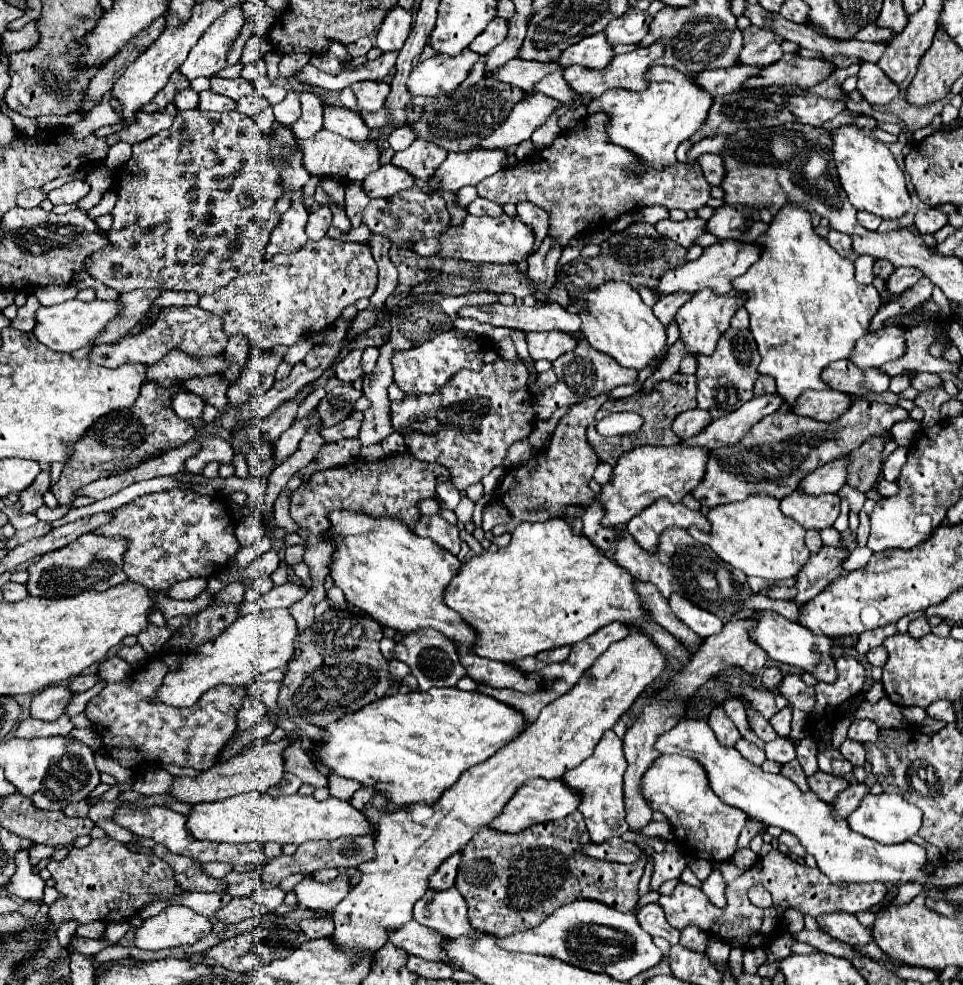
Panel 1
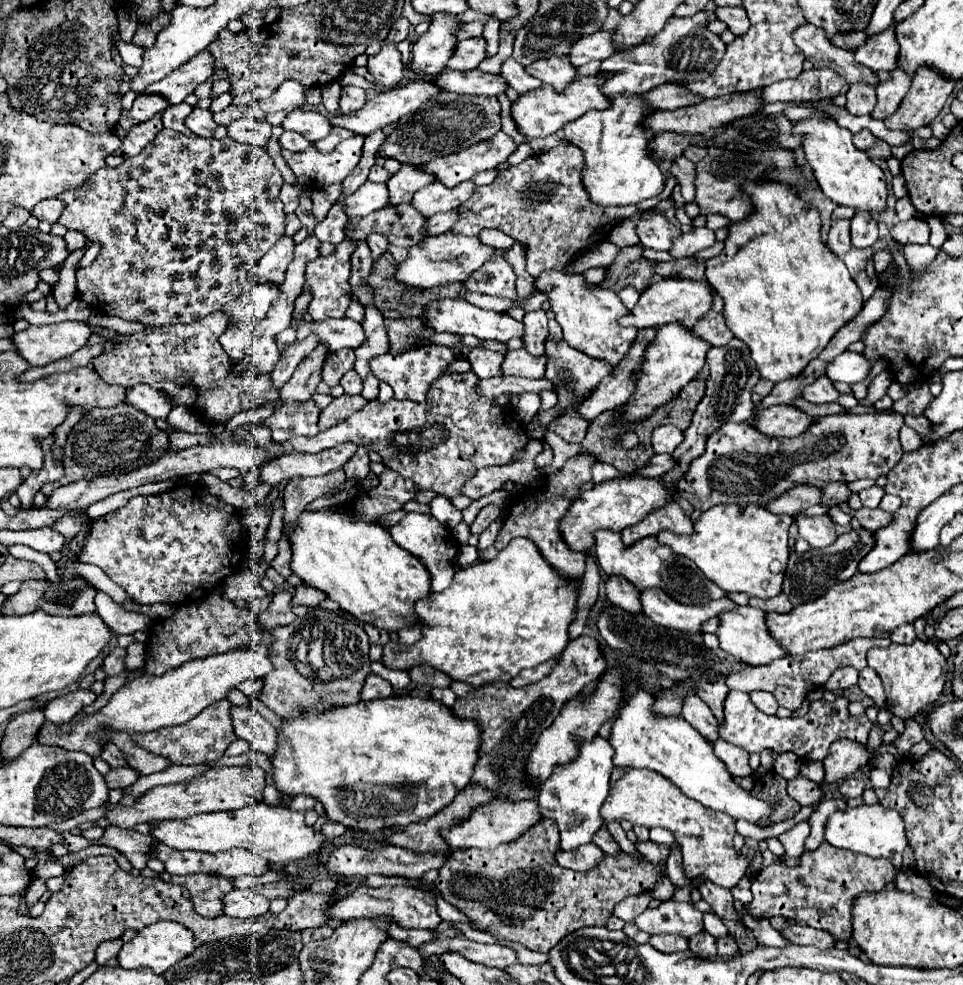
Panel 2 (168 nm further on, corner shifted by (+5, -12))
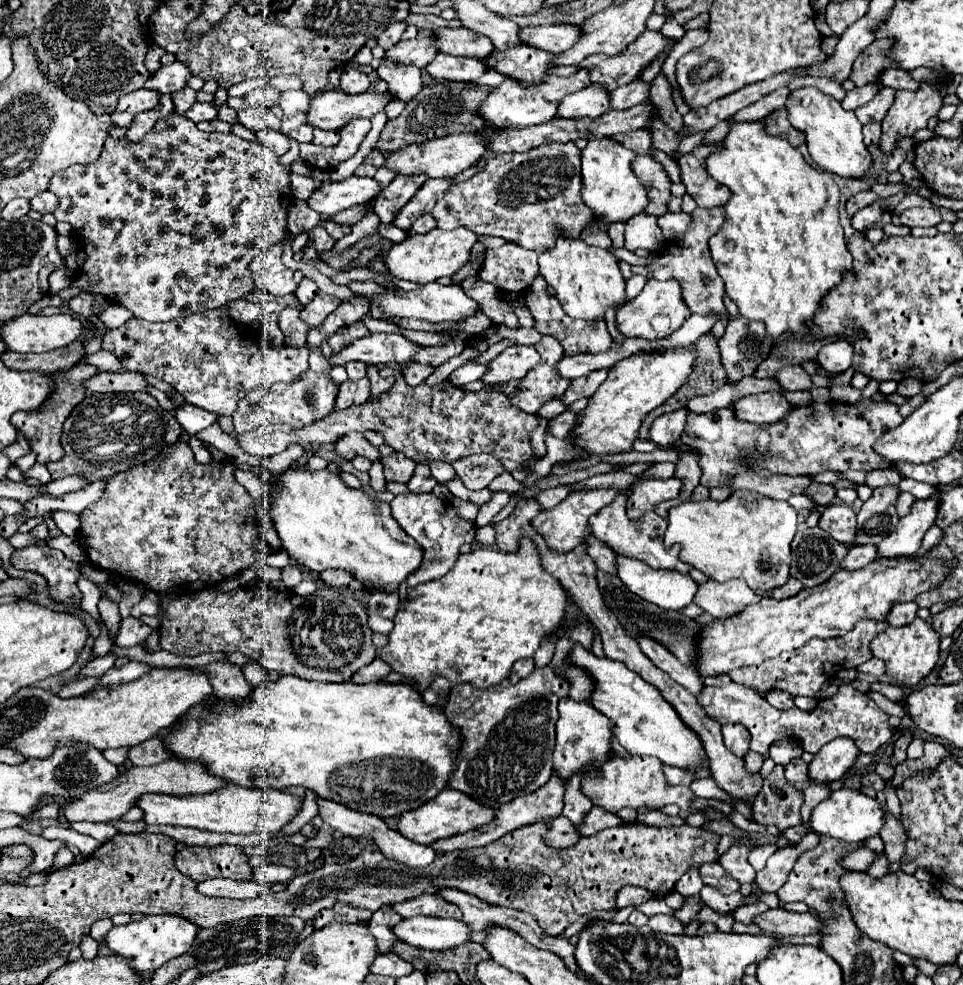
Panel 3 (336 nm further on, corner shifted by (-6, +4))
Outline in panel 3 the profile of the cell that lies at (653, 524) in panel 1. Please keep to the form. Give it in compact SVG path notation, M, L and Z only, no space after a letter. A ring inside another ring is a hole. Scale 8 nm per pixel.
M641 478L641 480L633 482L629 486L631 496L627 498L627 516L631 520L641 518L645 512L653 510L655 504L669 500L669 498L677 498L681 486L683 484L679 478L669 478L669 480Z

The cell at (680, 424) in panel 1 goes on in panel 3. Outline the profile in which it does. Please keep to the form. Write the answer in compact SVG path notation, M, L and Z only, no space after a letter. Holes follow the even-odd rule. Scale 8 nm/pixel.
M685 408L675 410L671 414L663 414L653 420L653 424L649 428L649 438L661 448L671 448L675 444L675 440L679 440L679 436L683 434L685 422L687 422Z

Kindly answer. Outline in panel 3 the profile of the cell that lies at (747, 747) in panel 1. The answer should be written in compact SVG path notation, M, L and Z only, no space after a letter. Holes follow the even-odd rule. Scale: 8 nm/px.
M741 724L723 726L723 742L727 744L727 750L731 750L739 758L749 752L749 732Z

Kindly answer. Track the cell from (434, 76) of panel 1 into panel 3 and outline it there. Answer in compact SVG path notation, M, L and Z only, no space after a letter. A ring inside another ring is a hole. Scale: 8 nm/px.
M325 90L311 98L307 124L319 130L339 130L351 118L371 118L373 114L381 112L389 100L393 100L389 92L377 94L375 90L367 90L351 96L341 90Z

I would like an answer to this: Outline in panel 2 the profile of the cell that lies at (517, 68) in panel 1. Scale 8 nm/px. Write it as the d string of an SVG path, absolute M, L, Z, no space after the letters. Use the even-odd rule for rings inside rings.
M444 70L436 76L436 84L442 90L456 92L456 94L484 94L484 96L500 96L506 94L508 82L500 74L486 74L480 70L456 72Z

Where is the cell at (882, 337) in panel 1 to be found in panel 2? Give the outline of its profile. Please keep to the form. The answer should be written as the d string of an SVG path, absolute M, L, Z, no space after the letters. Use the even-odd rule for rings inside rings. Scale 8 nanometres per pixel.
M844 352L836 356L826 366L826 374L832 382L846 382L846 384L858 384L864 382L870 376L872 360L868 360L864 354L858 352Z

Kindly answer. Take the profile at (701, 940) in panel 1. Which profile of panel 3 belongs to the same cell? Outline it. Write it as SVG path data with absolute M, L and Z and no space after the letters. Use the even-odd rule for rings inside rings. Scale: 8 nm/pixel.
M655 914L649 918L647 926L653 932L663 932L663 934L683 934L683 924L679 920L675 920L673 916L665 916L665 914Z

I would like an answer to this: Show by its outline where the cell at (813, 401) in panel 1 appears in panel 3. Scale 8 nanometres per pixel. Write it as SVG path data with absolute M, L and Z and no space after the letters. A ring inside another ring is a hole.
M761 392L745 396L733 404L733 412L743 422L771 424L781 420L793 406L779 392Z

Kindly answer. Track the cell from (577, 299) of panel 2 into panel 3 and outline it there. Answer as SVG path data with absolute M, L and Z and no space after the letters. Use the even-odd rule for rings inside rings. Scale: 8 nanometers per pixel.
M559 236L555 248L539 254L539 274L555 290L555 298L561 302L567 316L587 320L593 324L611 304L617 308L625 300L625 280L619 272L619 264L609 250L595 248L583 240Z

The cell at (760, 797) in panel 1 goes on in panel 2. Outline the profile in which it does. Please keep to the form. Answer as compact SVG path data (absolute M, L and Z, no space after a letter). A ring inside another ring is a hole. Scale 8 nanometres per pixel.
M638 690L626 700L620 708L618 718L614 720L610 744L614 746L614 764L630 768L650 768L658 774L672 780L688 798L698 800L710 810L720 810L732 816L734 820L748 820L758 824L762 818L772 816L772 804L766 800L754 798L748 790L738 788L734 776L720 764L718 756L712 752L712 744L696 732L682 716L678 718L654 718L652 712L652 694Z

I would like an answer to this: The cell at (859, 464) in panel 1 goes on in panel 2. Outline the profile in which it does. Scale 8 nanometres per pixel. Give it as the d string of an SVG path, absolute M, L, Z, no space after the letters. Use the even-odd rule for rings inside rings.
M826 484L826 486L824 486L822 504L826 504L826 506L836 506L836 504L840 504L840 502L848 502L850 496L852 496L850 484Z

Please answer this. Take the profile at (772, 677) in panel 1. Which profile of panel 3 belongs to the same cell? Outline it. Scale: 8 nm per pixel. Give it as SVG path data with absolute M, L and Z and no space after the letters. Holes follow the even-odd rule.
M771 690L771 692L767 692L765 700L767 700L771 706L779 708L779 710L787 710L787 708L793 708L793 706L795 706L795 704L793 704L793 696L787 694L787 692L781 692L781 690Z

